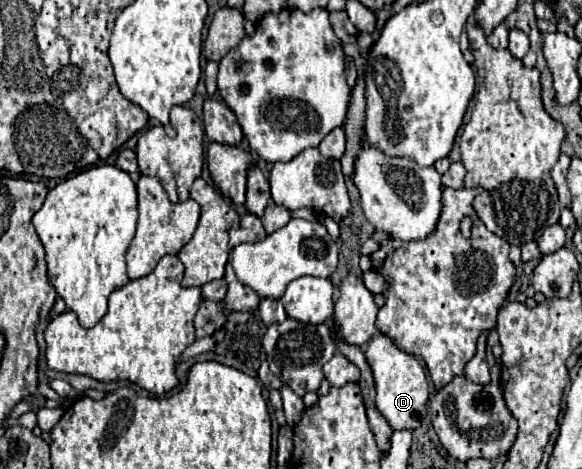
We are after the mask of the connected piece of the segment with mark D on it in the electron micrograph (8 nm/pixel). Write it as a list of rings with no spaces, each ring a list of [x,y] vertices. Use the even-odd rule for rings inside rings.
[[[375,335],[365,349],[365,357],[367,363],[373,371],[375,377],[375,389],[377,389],[377,399],[375,405],[379,409],[379,413],[387,419],[387,423],[395,429],[395,431],[415,431],[421,425],[421,419],[427,413],[427,377],[425,377],[425,369],[419,365],[419,361],[401,351],[393,339],[389,339],[387,335]]]

